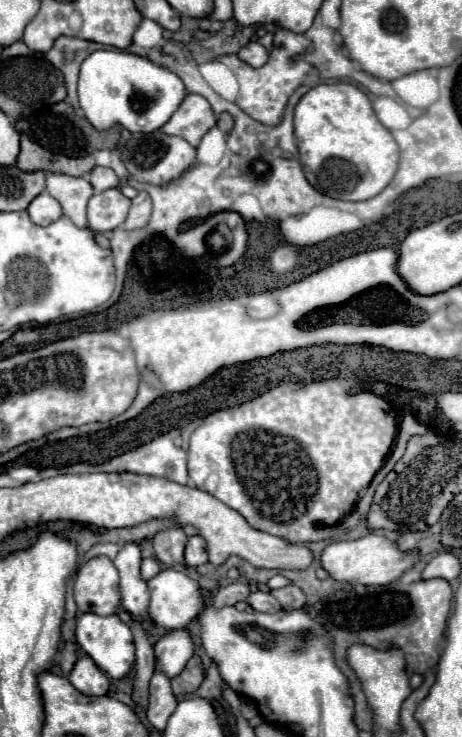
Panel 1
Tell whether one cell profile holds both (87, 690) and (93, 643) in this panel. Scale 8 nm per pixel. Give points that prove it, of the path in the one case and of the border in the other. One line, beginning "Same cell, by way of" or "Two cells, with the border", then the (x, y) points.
Two cells, with the border (82, 654), (90, 656), (90, 658), (92, 658), (92, 660), (94, 660), (94, 662), (96, 663), (96, 666), (105, 675), (107, 675), (109, 679)

